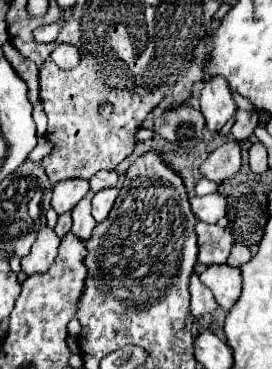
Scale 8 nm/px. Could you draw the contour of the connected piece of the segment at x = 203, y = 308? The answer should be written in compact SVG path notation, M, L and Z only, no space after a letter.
M197 271L191 275L189 293L191 293L191 313L193 313L193 317L203 317L203 315L211 313L213 309L217 309L213 293L199 281Z

